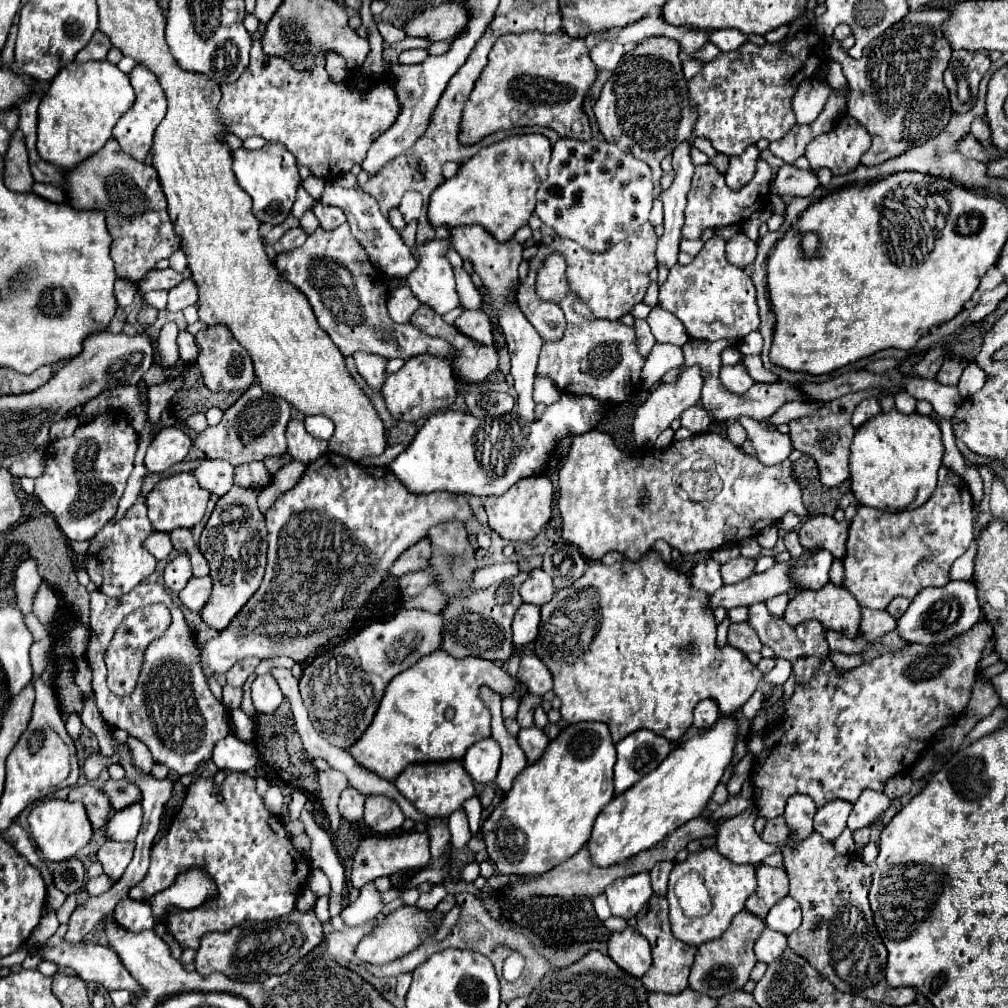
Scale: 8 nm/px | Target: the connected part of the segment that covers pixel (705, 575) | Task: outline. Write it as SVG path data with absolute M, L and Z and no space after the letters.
M706 560L694 566L690 572L692 584L698 590L704 590L708 594L714 594L718 588L722 588L722 576L720 576L720 564L716 560Z

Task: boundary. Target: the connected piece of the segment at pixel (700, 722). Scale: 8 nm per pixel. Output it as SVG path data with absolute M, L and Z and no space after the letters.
M702 700L694 708L694 726L700 730L708 730L718 720L718 704L716 700Z

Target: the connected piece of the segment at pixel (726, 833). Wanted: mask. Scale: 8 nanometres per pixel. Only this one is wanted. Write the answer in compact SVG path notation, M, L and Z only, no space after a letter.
M756 806L746 812L728 818L720 824L716 850L736 864L752 864L760 866L768 856L778 852L776 844L766 844L758 832L754 830L754 822L758 820Z

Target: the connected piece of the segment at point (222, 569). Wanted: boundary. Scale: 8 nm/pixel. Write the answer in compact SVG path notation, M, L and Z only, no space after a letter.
M234 486L228 494L218 498L212 516L198 542L200 552L208 560L210 576L214 580L212 596L200 616L214 630L222 630L226 628L226 624L230 624L230 620L238 614L238 610L258 590L264 576L266 526L264 526L264 516L256 506L258 494L260 490Z

